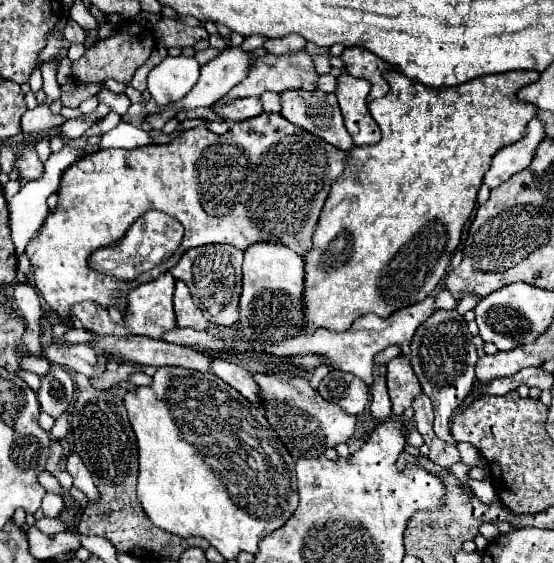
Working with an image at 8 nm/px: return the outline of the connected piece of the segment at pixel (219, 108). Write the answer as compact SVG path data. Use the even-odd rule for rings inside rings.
M243 98L243 100L233 100L231 104L215 104L211 110L225 118L225 122L243 122L247 118L259 116L263 112L261 102L257 98Z

